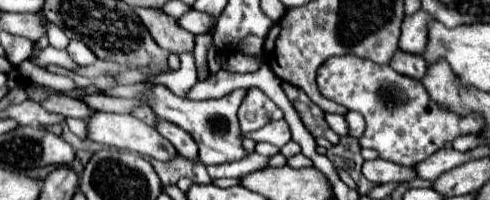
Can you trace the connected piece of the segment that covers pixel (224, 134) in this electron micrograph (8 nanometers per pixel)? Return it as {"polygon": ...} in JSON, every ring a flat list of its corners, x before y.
{"polygon":[[154,85,152,89,144,91,138,95,138,99,146,101,148,107,160,117,166,119,186,133,192,135,200,149,200,161,204,165,216,165,216,163,226,163,226,161,238,161,246,157,246,151,242,149,242,139,240,139,240,129,238,129,238,117,236,111,246,97,246,89,236,89,230,95,222,99,208,99,208,101,190,101,190,99,180,99,176,97,166,85]]}

